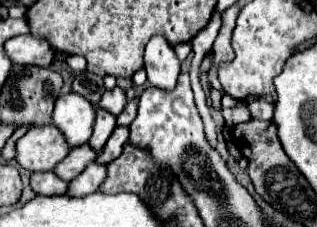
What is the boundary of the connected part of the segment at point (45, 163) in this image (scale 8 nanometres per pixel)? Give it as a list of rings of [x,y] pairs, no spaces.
[[[48,124],[48,126],[32,126],[18,142],[16,142],[16,162],[30,170],[30,172],[48,172],[52,170],[60,160],[66,158],[68,154],[68,144],[64,140],[64,136],[60,134],[60,130],[54,126],[54,124]]]

